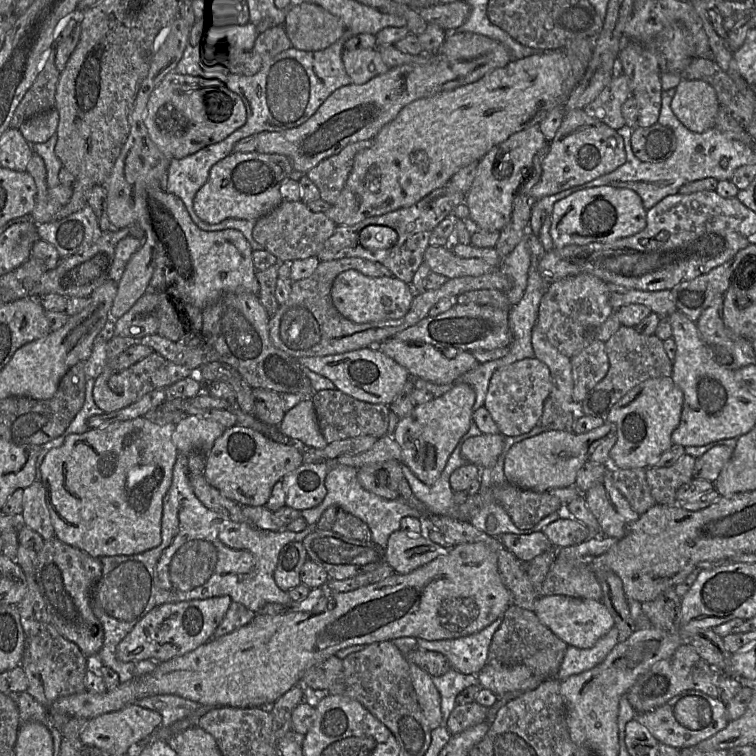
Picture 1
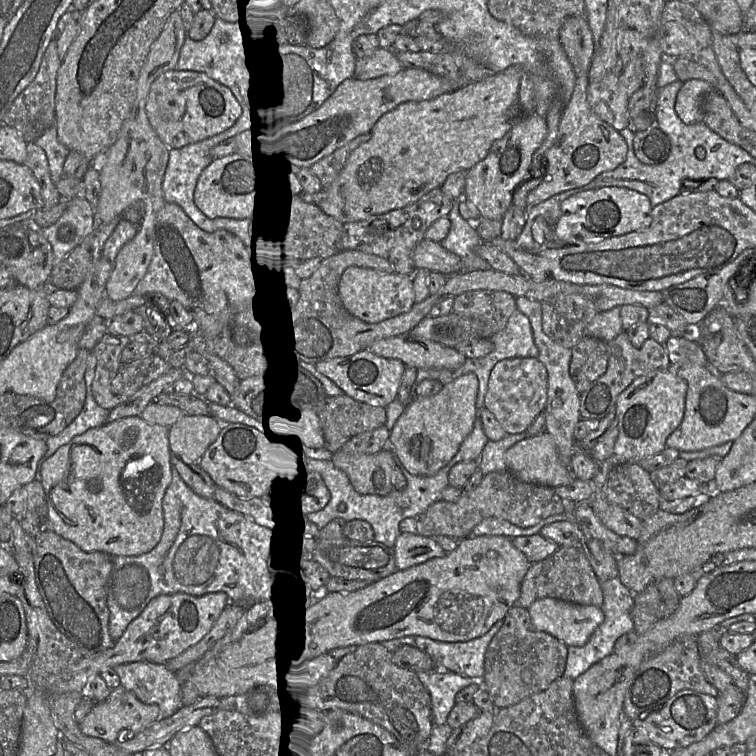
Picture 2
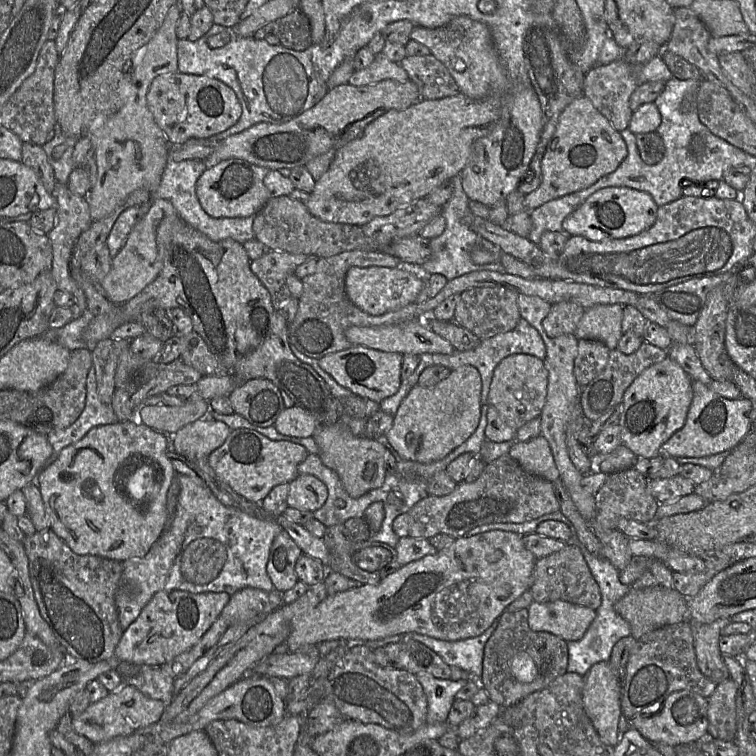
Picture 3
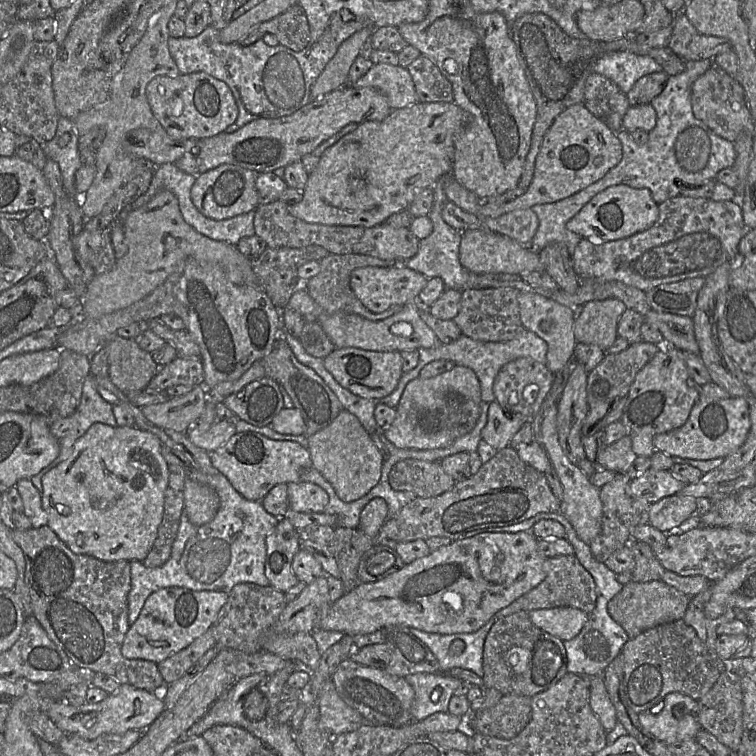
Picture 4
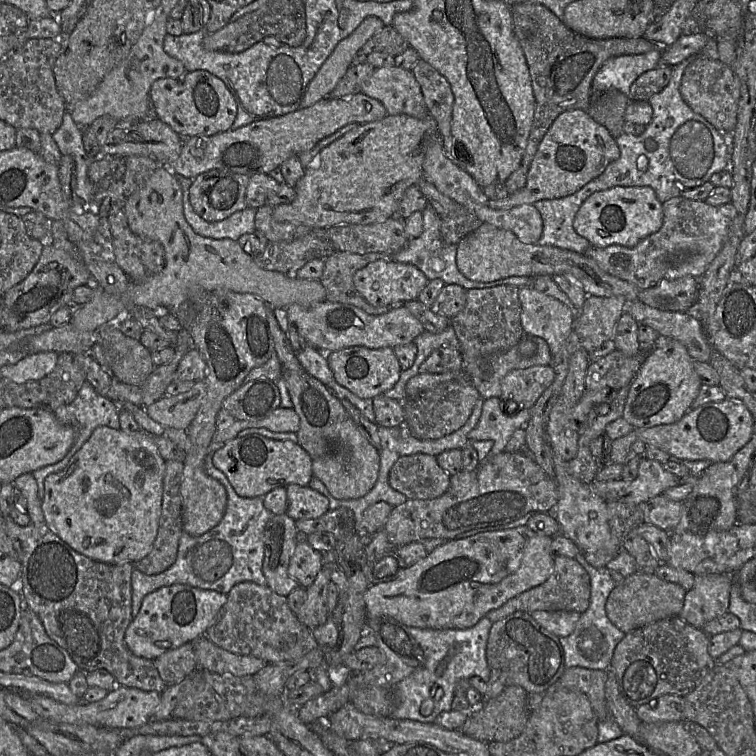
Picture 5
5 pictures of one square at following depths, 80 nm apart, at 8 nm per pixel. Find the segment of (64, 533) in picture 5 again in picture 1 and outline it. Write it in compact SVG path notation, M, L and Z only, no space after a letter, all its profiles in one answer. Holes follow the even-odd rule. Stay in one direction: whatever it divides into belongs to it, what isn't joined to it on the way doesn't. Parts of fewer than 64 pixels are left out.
M145 416L138 417L113 423L106 428L88 429L84 433L70 434L60 447L49 451L41 465L41 483L46 491L46 504L55 537L94 558L114 555L135 555L159 546L162 541L163 499L172 484L172 470L178 456L178 451L172 442L174 427L175 425L171 423L159 425L150 421Z

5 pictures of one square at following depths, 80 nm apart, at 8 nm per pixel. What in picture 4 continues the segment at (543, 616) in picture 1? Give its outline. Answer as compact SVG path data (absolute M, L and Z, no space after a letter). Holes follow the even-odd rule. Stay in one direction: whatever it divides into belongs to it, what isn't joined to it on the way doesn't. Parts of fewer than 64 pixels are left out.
M567 606L531 610L528 615L536 627L562 641L576 637L589 619L588 613Z

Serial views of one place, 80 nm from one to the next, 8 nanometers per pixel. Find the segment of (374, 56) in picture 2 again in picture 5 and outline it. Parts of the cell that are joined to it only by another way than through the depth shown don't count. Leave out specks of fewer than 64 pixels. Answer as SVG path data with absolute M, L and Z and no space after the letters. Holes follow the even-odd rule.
M377 68L363 83L361 92L381 102L387 115L405 114L419 119L429 115L421 88L410 70Z

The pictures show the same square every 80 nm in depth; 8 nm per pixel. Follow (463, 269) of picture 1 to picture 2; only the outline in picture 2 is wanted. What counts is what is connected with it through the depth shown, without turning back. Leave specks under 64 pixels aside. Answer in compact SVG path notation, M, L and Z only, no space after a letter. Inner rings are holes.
M423 239L414 249L413 261L416 269L425 268L447 276L462 271L461 258L448 251L439 242Z

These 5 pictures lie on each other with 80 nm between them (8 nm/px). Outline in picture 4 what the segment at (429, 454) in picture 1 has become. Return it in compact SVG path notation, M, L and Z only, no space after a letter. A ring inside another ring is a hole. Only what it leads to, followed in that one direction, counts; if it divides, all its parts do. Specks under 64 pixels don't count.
M455 365L451 370L438 376L422 379L417 377L411 380L405 387L400 401L396 407L396 417L393 423L384 430L386 439L396 447L402 449L436 449L450 446L455 440L469 433L476 425L480 417L481 386L475 372L466 366ZM457 393L475 403L466 422L440 430L428 430L421 423L421 416L436 412L446 405L450 394Z

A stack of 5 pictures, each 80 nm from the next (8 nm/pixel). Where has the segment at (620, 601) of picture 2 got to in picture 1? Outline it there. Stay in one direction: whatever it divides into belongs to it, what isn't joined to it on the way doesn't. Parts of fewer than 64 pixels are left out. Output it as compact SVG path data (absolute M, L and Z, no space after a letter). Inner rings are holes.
M614 626L591 648L581 649L575 646L567 646L562 664L555 678L563 681L572 675L585 672L602 663L618 643L618 635L619 631Z

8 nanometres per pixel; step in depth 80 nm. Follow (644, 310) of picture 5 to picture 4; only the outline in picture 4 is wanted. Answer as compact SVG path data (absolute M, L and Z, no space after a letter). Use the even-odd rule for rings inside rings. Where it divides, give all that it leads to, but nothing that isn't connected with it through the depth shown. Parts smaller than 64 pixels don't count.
M651 309L644 322L655 326L663 335L665 344L681 351L699 354L699 346L694 334L693 317L664 313Z

